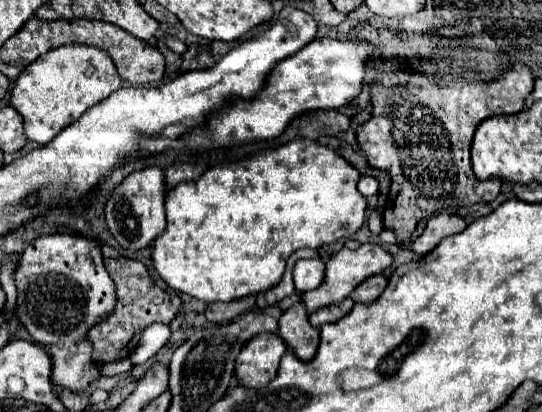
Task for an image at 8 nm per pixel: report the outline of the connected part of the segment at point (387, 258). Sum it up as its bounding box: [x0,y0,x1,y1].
[300,243,392,315]

